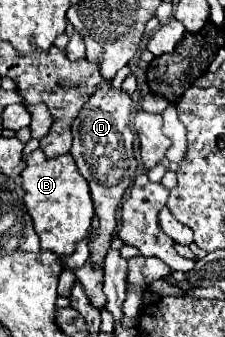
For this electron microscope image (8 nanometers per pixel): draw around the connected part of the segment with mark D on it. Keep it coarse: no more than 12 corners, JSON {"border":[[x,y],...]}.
{"border":[[111,81],[77,113],[71,155],[91,187],[95,261],[75,271],[105,305],[103,257],[133,181],[131,97]]}

